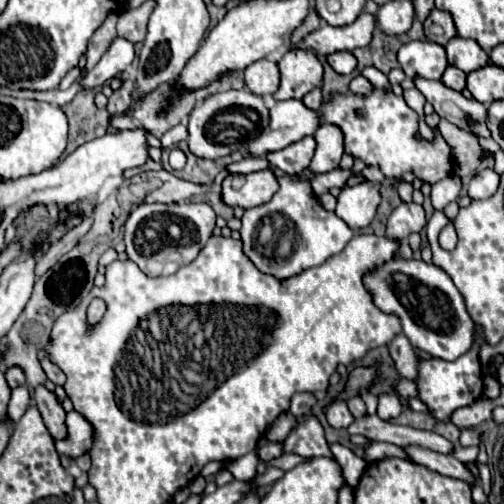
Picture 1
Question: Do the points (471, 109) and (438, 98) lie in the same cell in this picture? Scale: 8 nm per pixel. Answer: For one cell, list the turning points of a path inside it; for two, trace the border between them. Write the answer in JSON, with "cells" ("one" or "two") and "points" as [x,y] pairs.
{"cells":"one","points":[[448,97]]}

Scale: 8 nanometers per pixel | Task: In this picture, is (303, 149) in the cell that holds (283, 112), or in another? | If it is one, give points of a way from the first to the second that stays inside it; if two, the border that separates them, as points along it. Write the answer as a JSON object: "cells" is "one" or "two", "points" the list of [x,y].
{"cells":"two","points":[[267,157],[270,152],[283,150],[306,136],[313,136]]}

